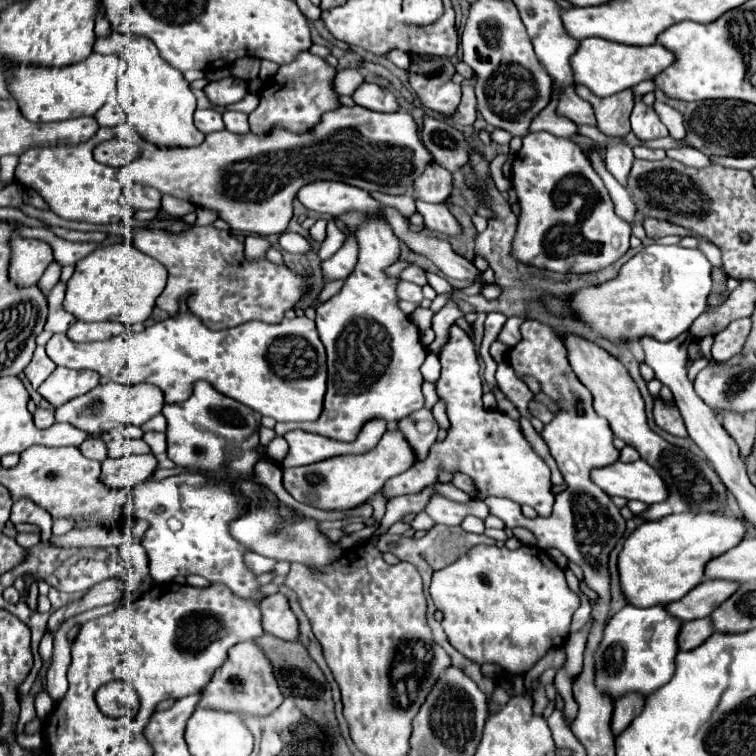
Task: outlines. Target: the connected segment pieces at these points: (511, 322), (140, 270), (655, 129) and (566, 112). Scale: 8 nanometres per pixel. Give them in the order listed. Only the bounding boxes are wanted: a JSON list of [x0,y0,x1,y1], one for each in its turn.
[[499,316,527,346],[63,244,167,326],[631,100,669,140],[559,86,595,126]]

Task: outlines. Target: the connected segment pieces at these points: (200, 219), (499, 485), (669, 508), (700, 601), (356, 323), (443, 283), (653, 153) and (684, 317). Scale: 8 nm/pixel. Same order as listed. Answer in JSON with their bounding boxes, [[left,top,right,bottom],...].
[[193,207,218,226],[381,328,555,516],[553,326,727,520],[667,580,739,622],[275,182,427,442],[427,274,453,296],[633,146,665,160],[547,246,711,344]]

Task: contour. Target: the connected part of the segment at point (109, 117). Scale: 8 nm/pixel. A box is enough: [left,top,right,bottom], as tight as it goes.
[95,104,121,126]

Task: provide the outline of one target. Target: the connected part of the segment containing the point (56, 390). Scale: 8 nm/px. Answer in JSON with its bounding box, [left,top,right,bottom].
[37,366,99,408]

